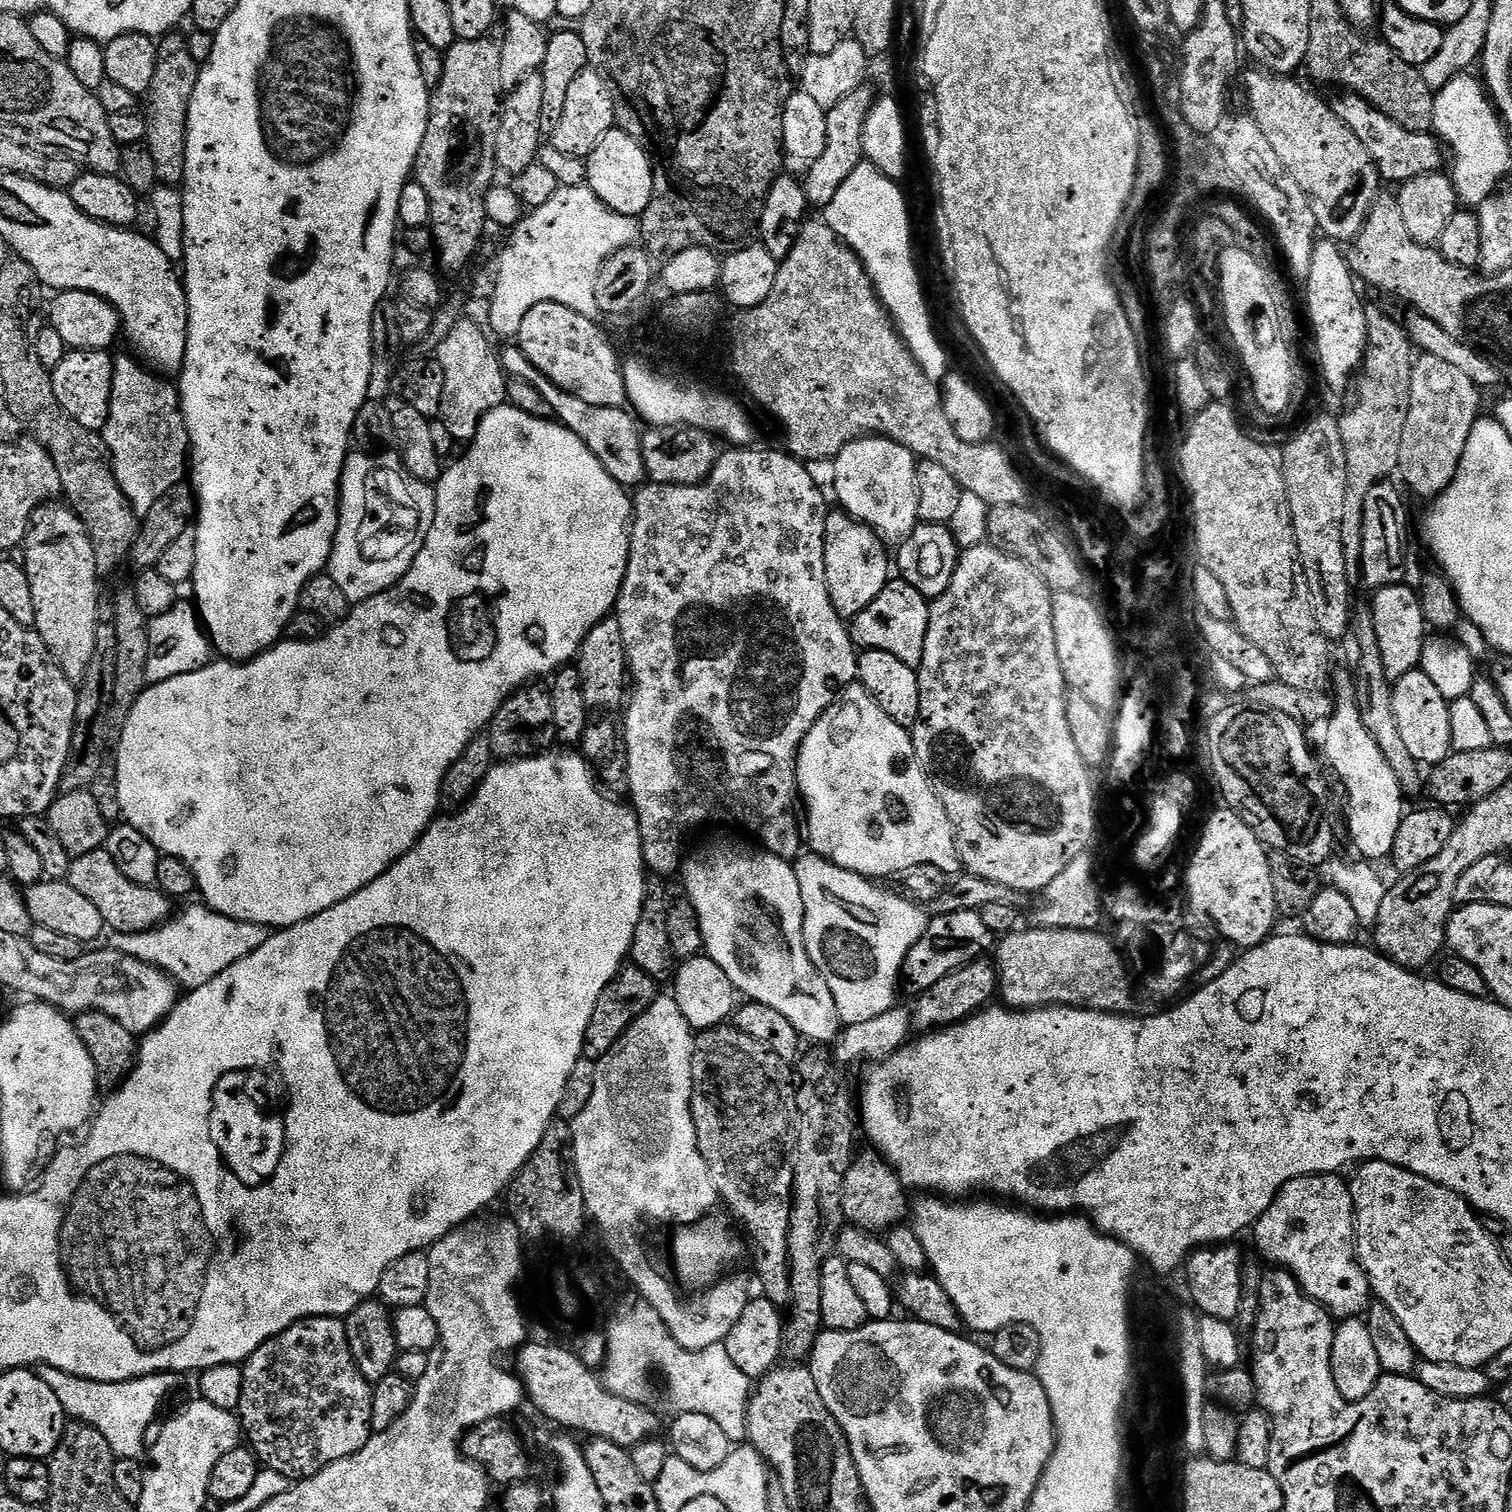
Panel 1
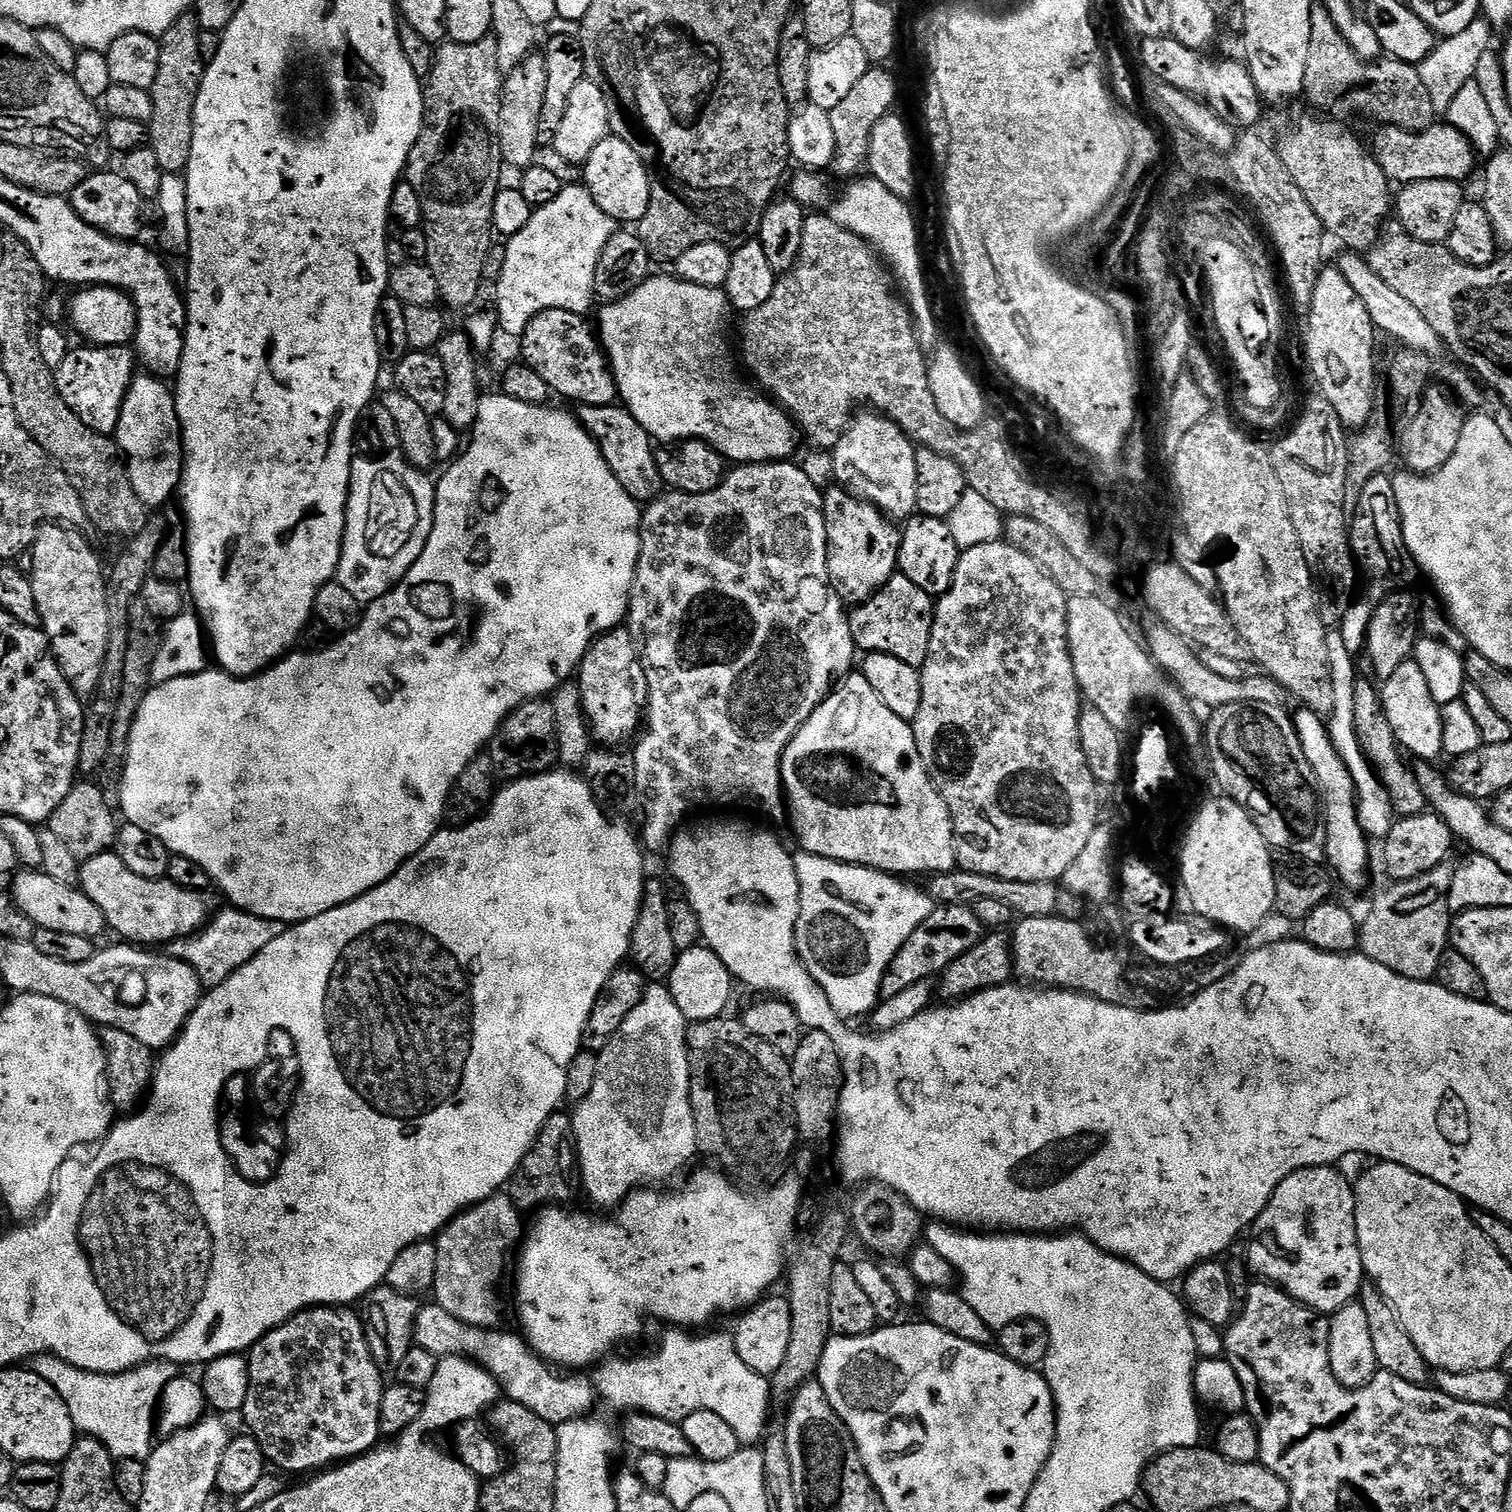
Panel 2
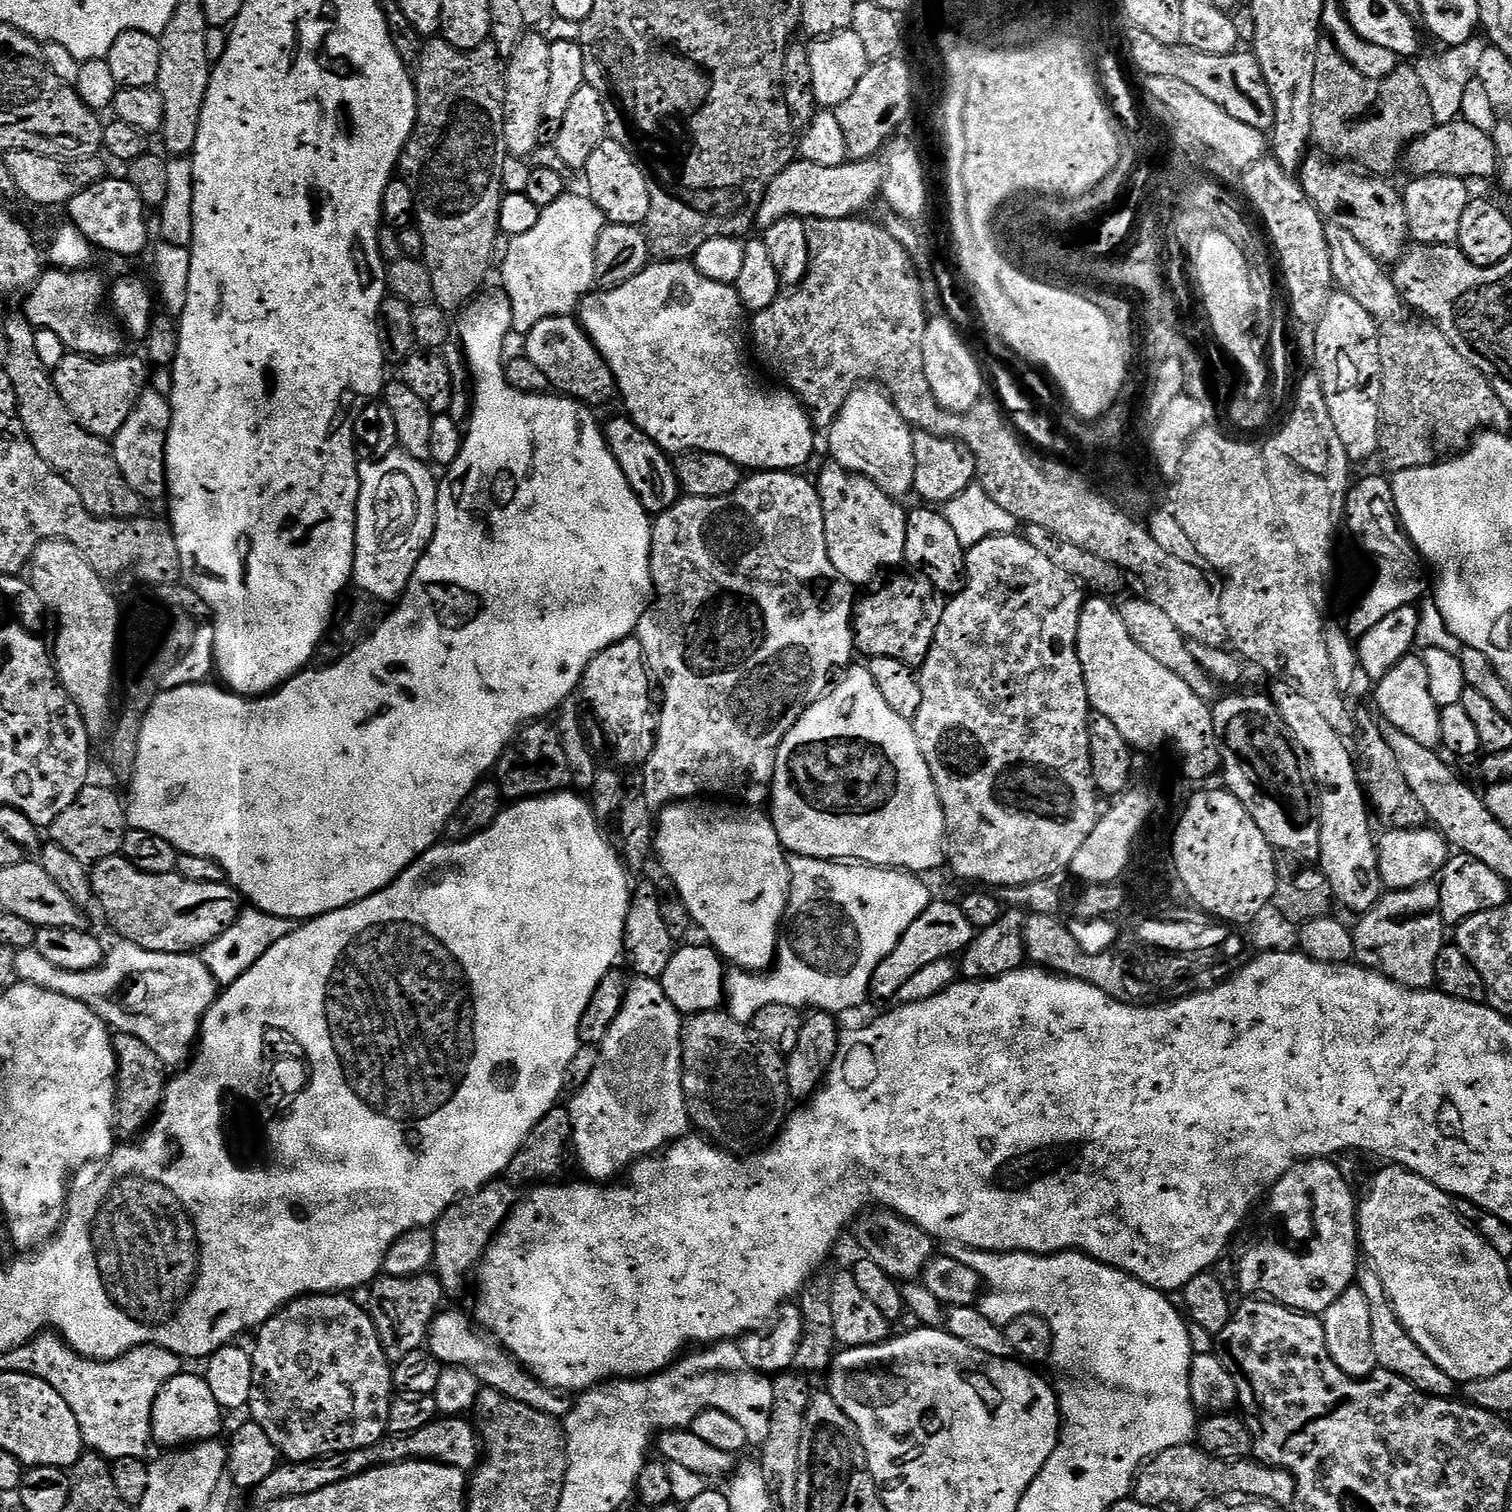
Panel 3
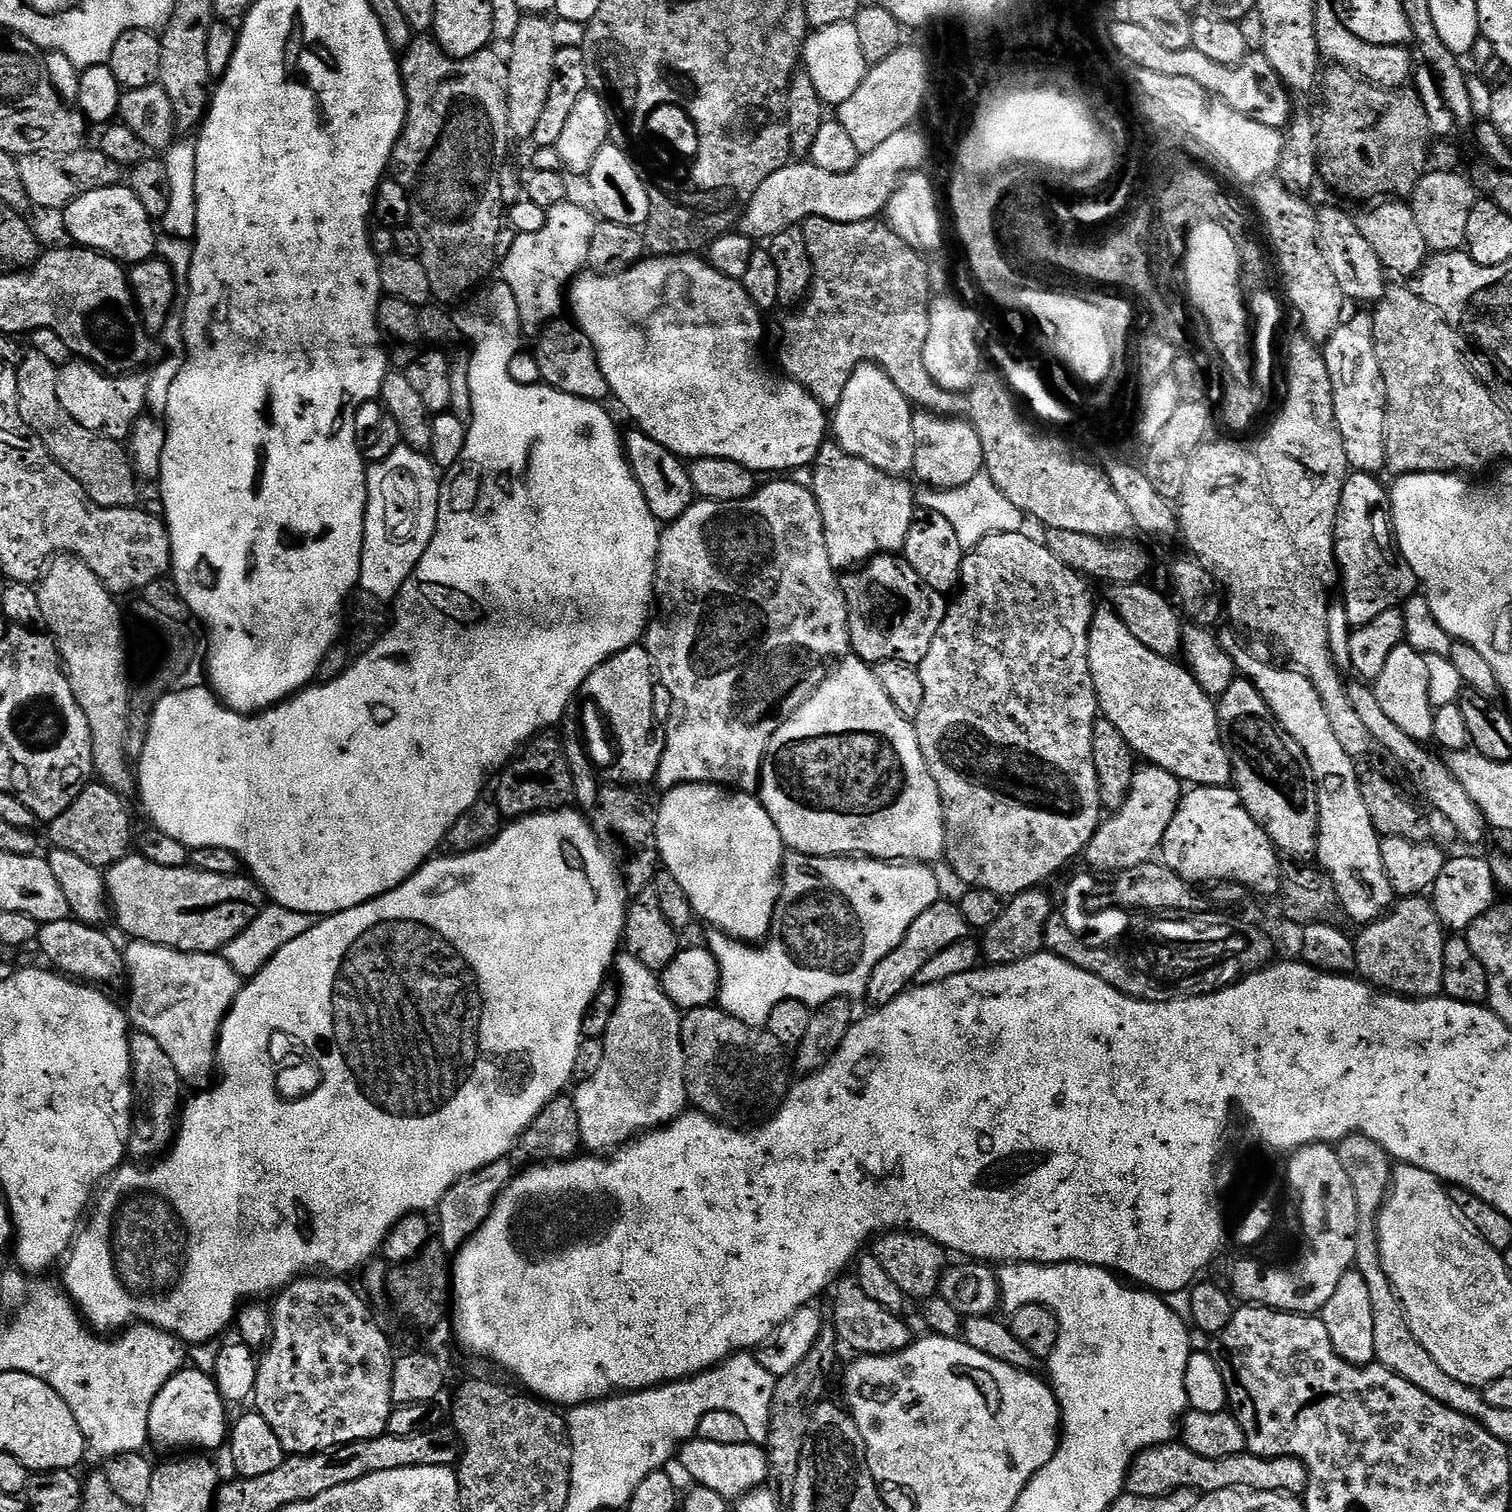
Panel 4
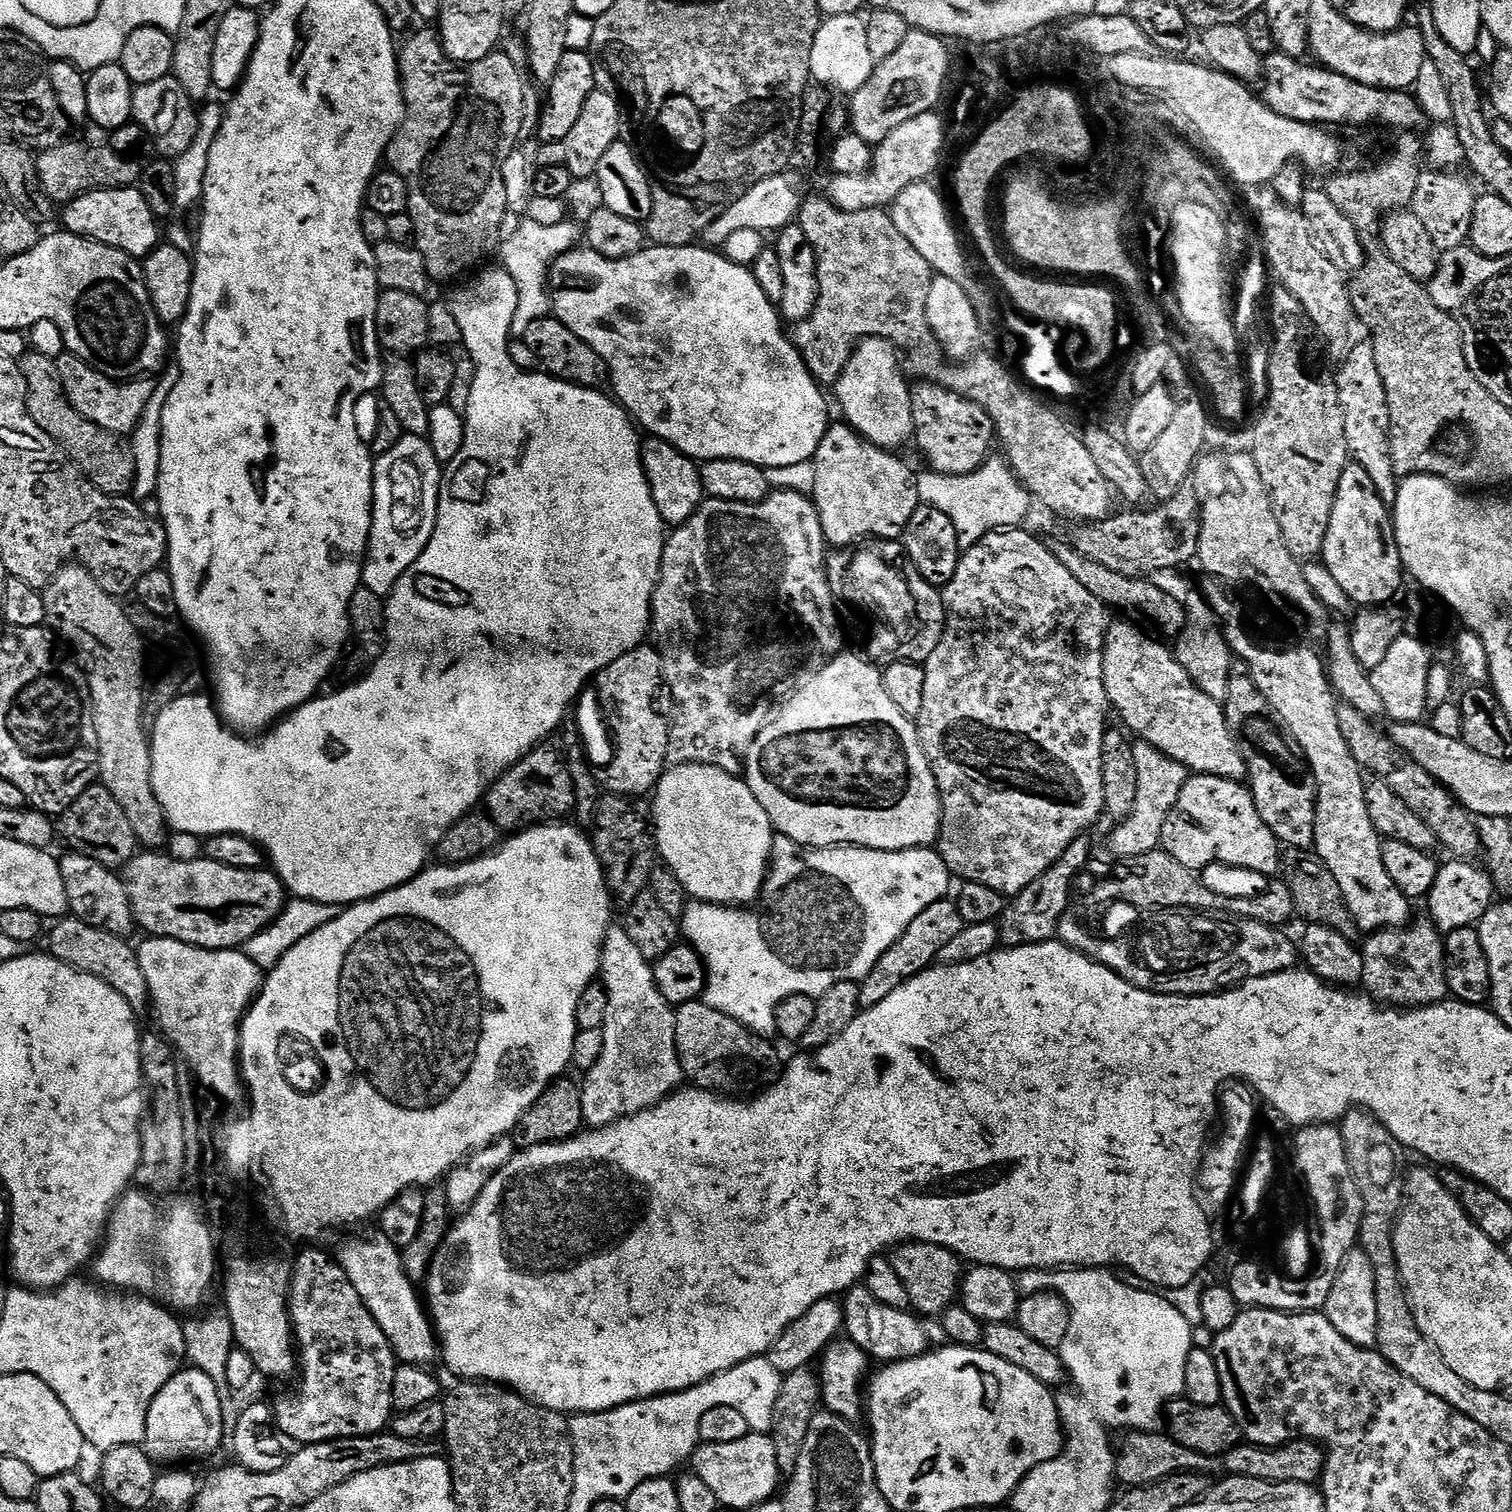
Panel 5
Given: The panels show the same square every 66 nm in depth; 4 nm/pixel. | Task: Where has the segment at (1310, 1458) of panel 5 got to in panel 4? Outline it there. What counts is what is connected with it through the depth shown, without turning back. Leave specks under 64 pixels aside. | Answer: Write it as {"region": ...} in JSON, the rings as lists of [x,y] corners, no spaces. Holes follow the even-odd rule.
{"region":[[[1169,1442],[1139,1449],[1132,1457],[1124,1486],[1127,1495],[1146,1497],[1164,1496],[1179,1488],[1193,1488],[1201,1494],[1227,1488],[1303,1494],[1308,1489],[1308,1467],[1295,1456],[1256,1456],[1247,1450],[1230,1458],[1202,1458],[1202,1454],[1194,1454],[1183,1442]]]}

